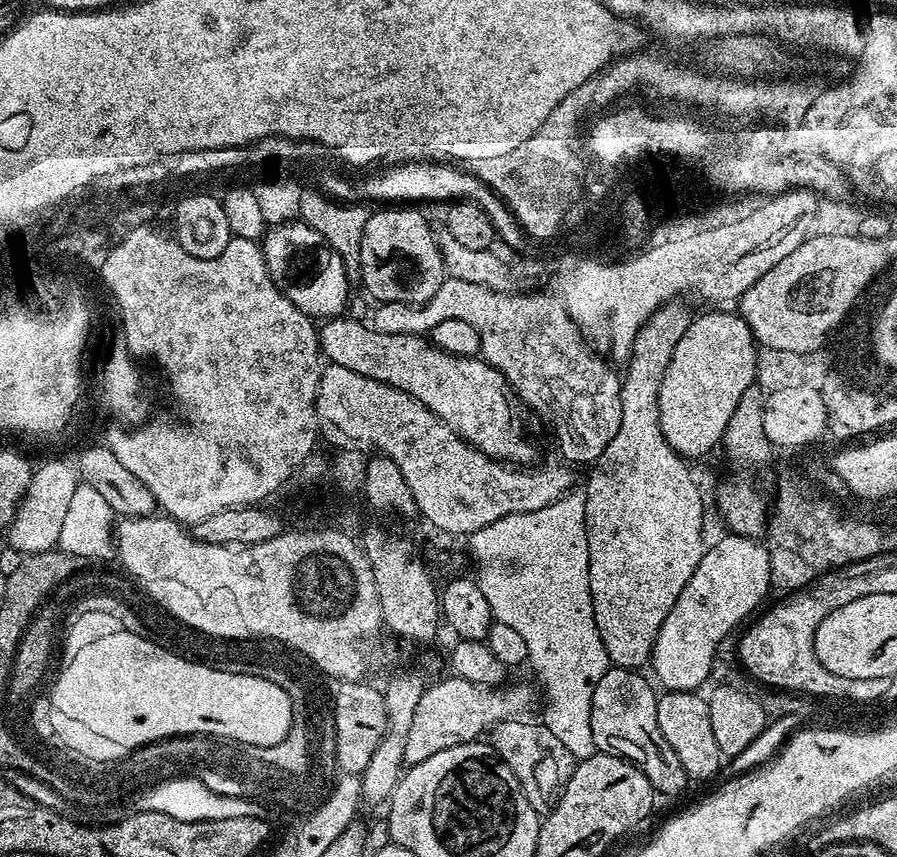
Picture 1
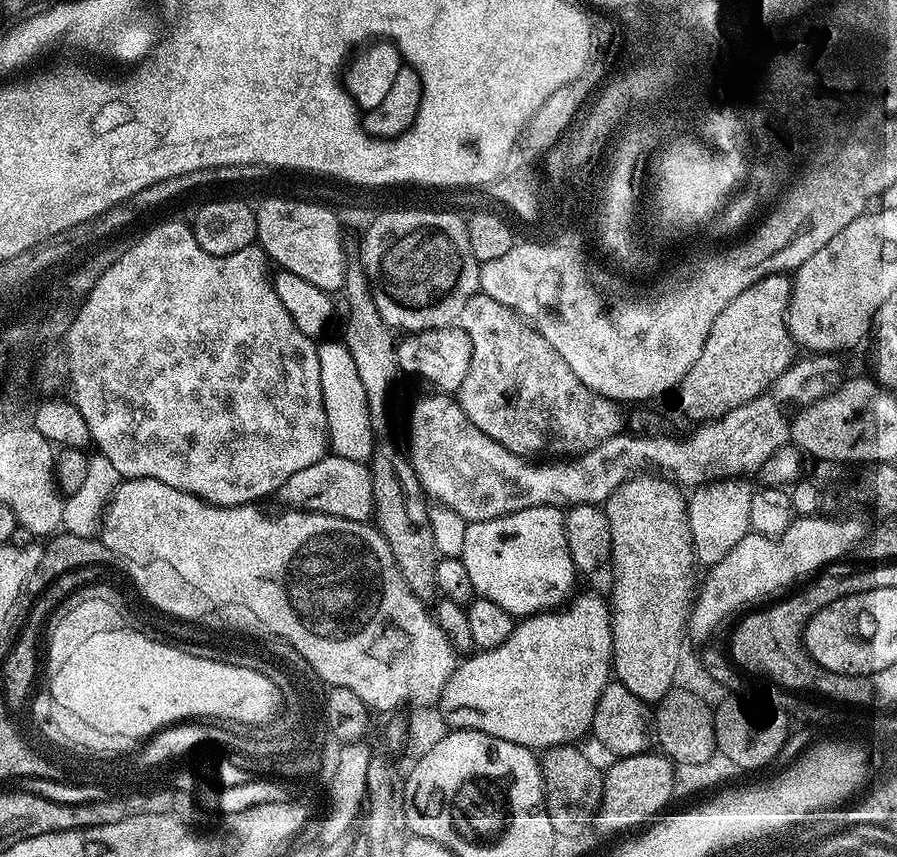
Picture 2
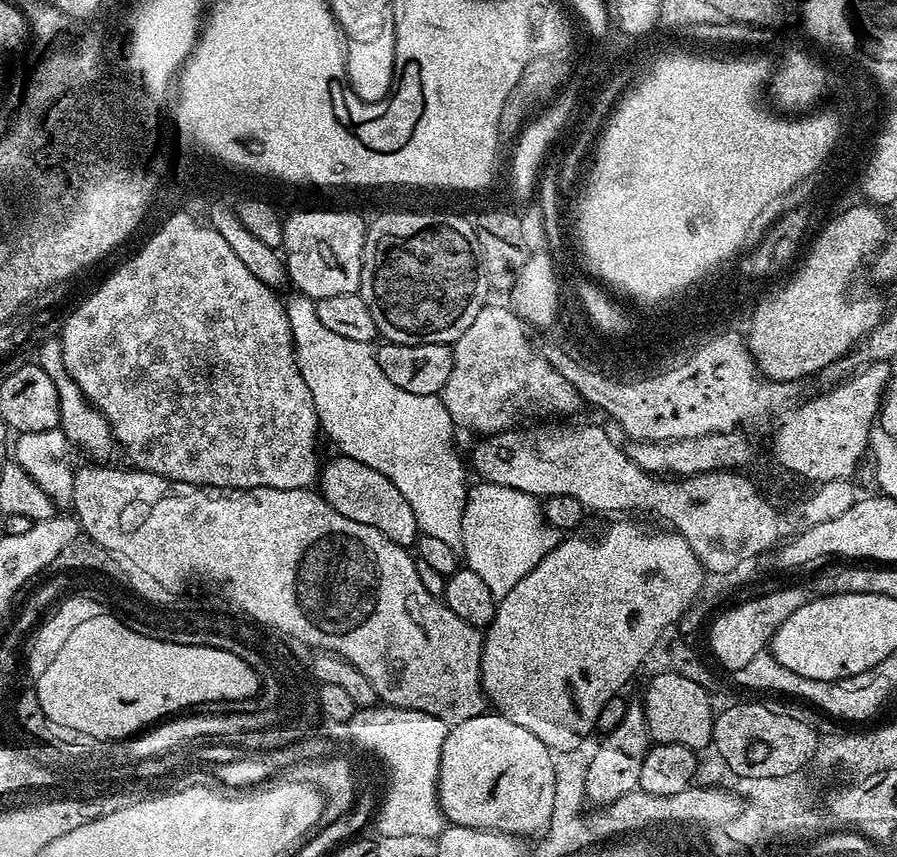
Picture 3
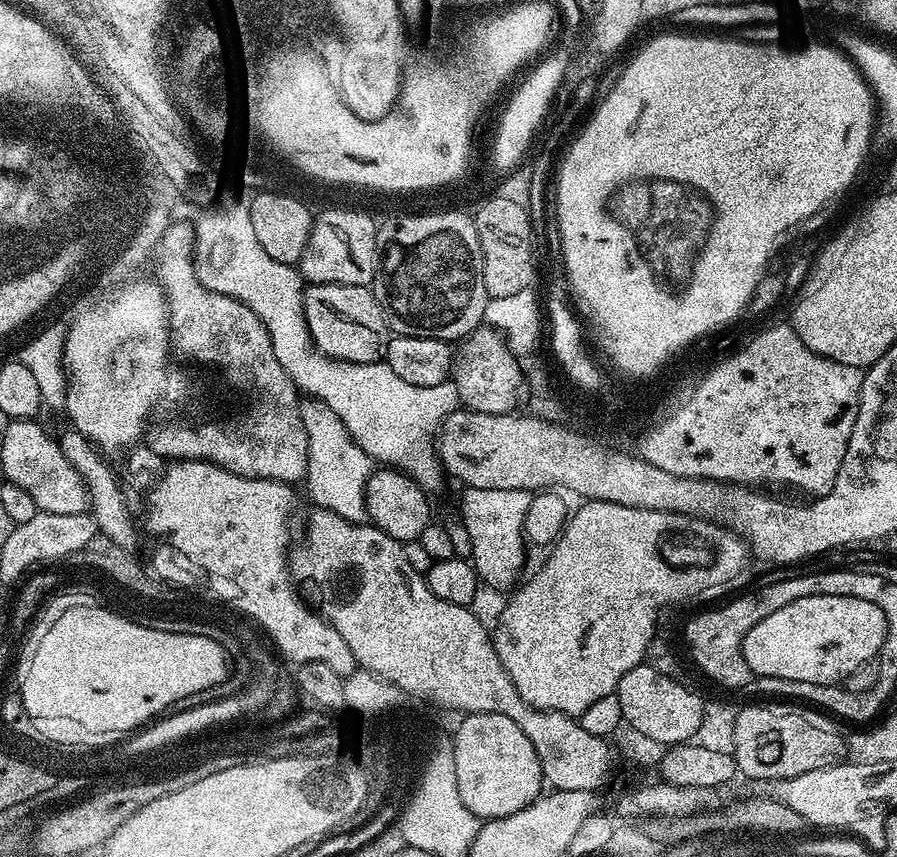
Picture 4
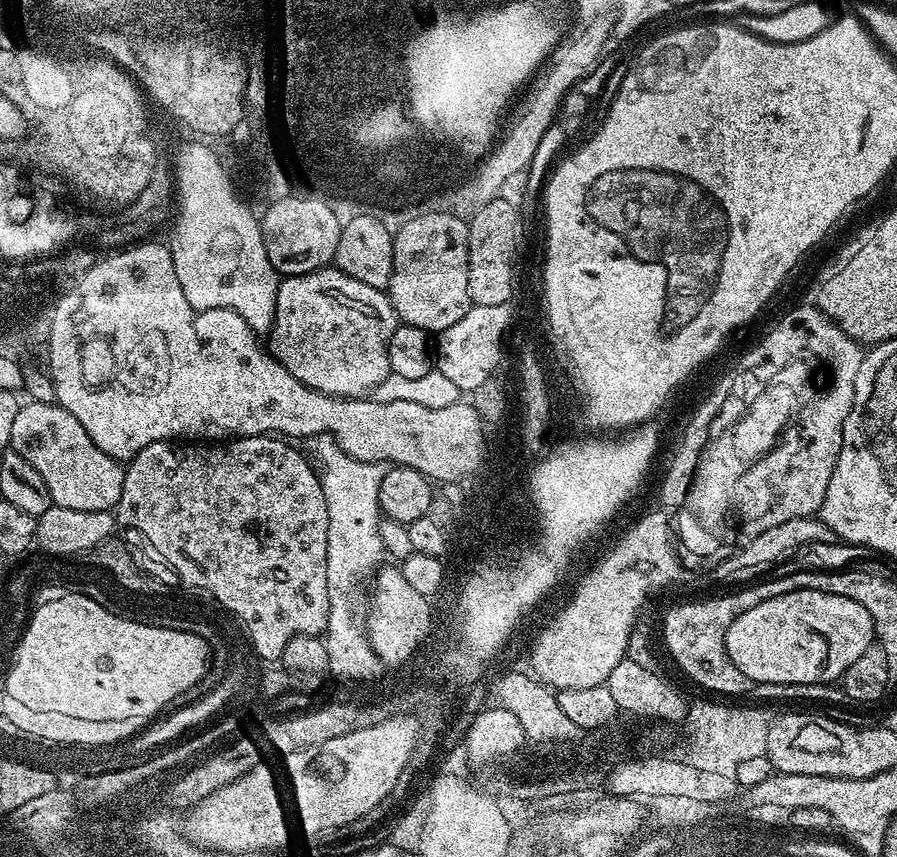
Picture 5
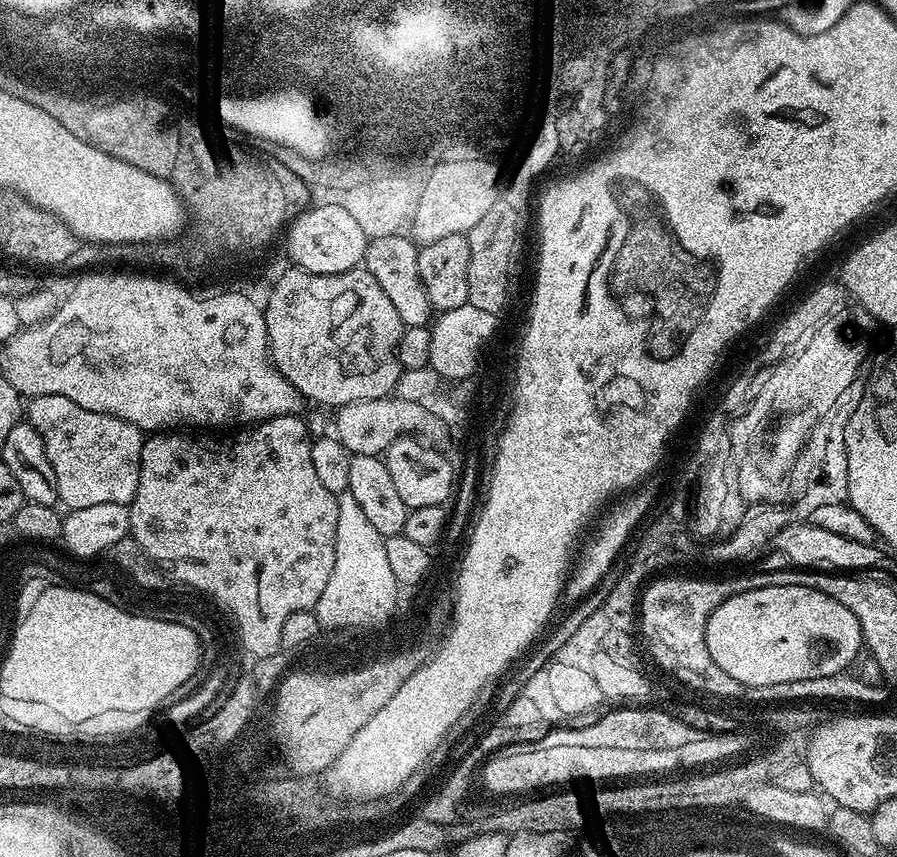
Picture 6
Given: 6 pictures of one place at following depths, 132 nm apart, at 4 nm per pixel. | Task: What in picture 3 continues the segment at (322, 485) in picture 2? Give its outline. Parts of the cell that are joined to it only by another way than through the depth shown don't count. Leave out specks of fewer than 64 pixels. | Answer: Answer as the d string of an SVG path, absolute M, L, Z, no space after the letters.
M337 455L328 465L323 465L318 476L318 491L324 501L338 514L346 514L346 518L354 518L354 522L362 522L362 526L374 526L386 538L390 538L398 546L411 549L421 535L414 510L410 510L410 502L398 491L398 486L386 478L386 474L378 474L378 470L370 470L370 466L362 466L362 462L354 462L354 458Z

